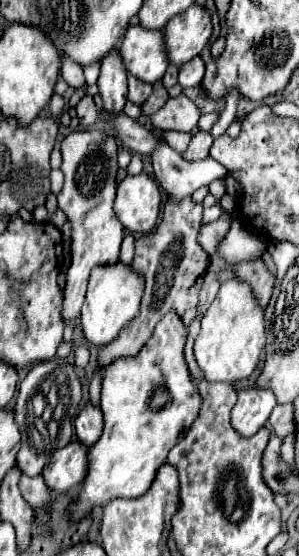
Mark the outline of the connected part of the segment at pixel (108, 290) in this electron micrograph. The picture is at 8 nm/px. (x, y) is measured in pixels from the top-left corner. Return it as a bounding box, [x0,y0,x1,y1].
[80,263,144,347]

